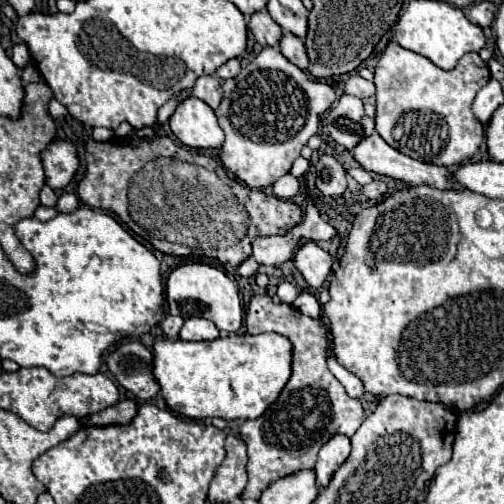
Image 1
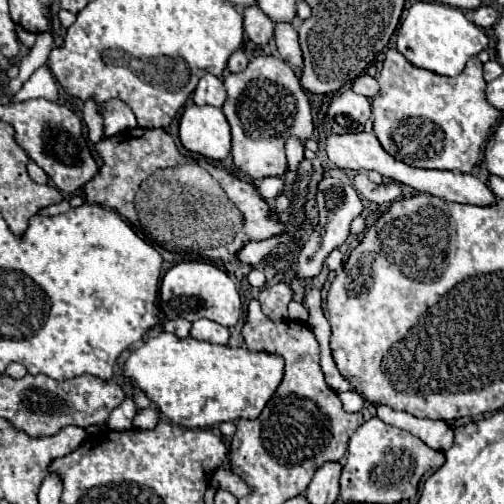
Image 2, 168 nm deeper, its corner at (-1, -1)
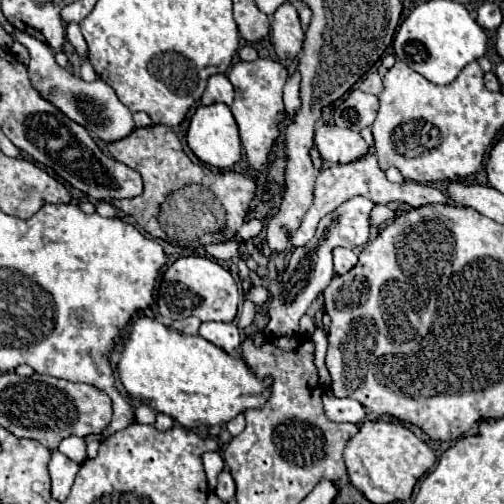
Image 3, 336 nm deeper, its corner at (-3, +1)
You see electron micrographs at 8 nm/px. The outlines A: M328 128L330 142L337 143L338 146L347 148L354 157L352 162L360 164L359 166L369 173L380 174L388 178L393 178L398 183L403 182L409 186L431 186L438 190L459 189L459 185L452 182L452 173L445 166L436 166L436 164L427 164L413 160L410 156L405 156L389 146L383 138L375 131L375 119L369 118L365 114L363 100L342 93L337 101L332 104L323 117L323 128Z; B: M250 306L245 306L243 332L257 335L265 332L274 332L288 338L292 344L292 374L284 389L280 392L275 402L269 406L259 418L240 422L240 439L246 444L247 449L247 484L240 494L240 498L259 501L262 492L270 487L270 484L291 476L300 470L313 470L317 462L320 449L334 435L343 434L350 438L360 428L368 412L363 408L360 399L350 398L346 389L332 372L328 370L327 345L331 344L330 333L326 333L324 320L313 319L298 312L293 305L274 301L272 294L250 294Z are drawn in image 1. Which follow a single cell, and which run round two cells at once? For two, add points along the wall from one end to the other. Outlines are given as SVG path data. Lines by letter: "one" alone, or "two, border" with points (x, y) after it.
A: two, border (375, 131), (366, 135), (349, 150)
B: one

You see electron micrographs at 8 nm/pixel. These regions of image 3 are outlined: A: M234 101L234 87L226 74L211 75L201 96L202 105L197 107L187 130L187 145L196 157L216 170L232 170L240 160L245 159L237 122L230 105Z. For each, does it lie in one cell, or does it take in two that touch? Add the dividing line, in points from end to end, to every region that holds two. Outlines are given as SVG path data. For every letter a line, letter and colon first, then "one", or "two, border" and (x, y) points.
A: two, border (202, 105), (224, 102), (229, 106)

